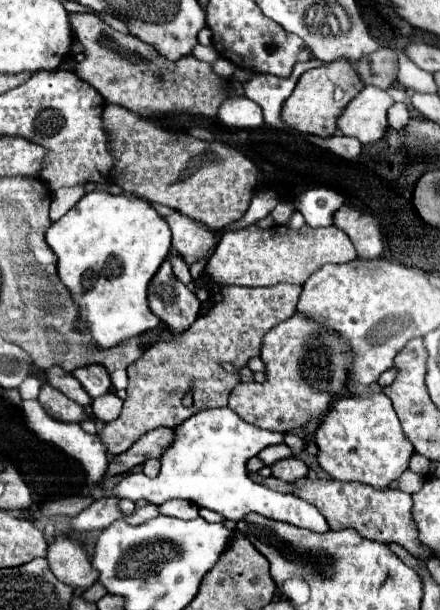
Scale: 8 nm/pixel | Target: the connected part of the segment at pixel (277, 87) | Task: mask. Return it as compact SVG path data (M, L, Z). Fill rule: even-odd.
M311 58L309 62L299 62L293 68L293 74L289 78L277 78L271 74L255 74L255 78L251 78L245 84L245 96L253 102L257 102L263 108L263 116L265 116L265 124L273 126L273 128L283 128L283 130L291 130L289 126L283 124L281 120L281 108L283 102L289 98L289 94L293 92L299 76L311 68L321 66L321 62L317 58Z

